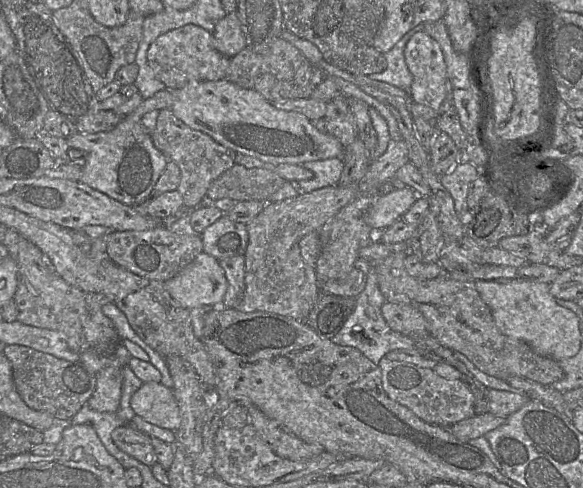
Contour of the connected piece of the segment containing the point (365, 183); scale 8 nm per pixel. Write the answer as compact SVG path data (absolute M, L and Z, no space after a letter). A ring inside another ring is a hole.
M391 139L386 151L377 159L371 161L365 175L358 183L350 186L335 184L310 193L300 193L296 197L279 202L268 202L261 213L246 224L248 245L244 254L245 290L234 309L243 313L262 311L297 321L305 321L319 295L319 283L316 278L315 268L309 266L301 257L299 242L308 233L319 231L340 209L359 195L380 194L381 186L394 178L396 172L409 161L409 151L405 141L403 139Z

